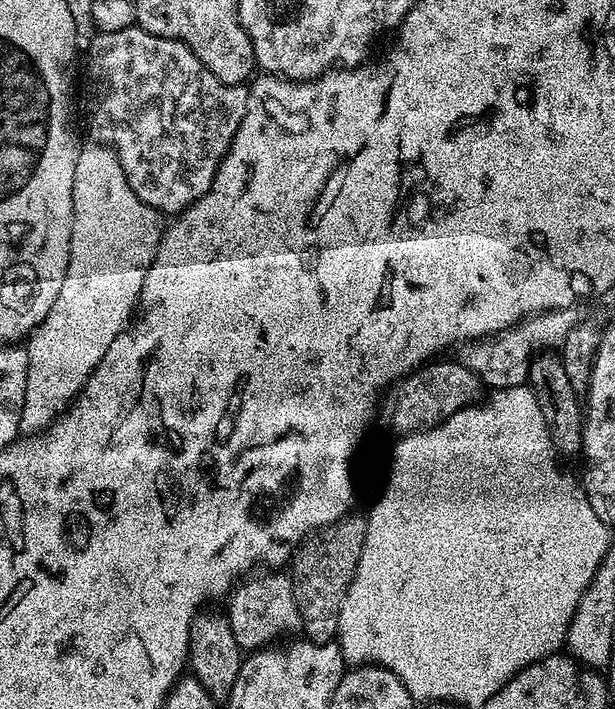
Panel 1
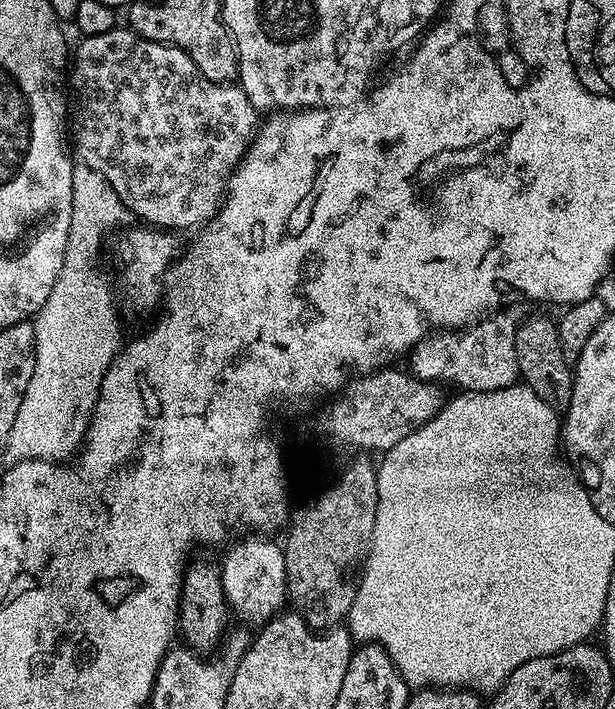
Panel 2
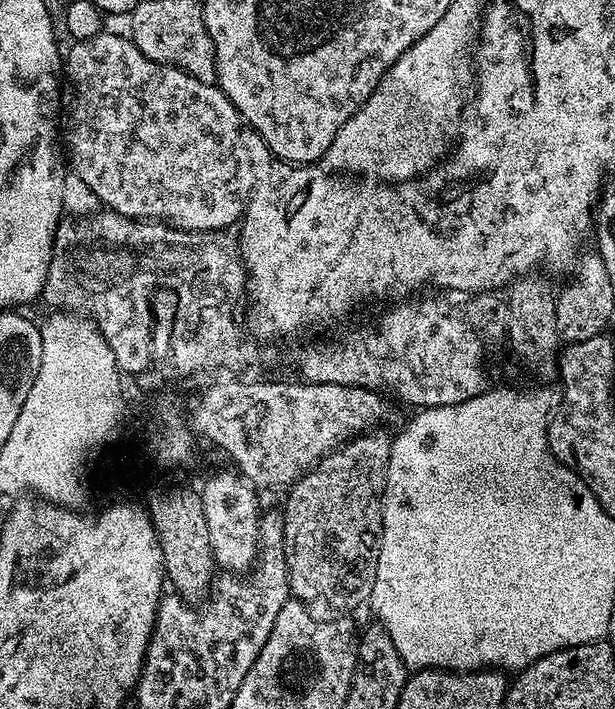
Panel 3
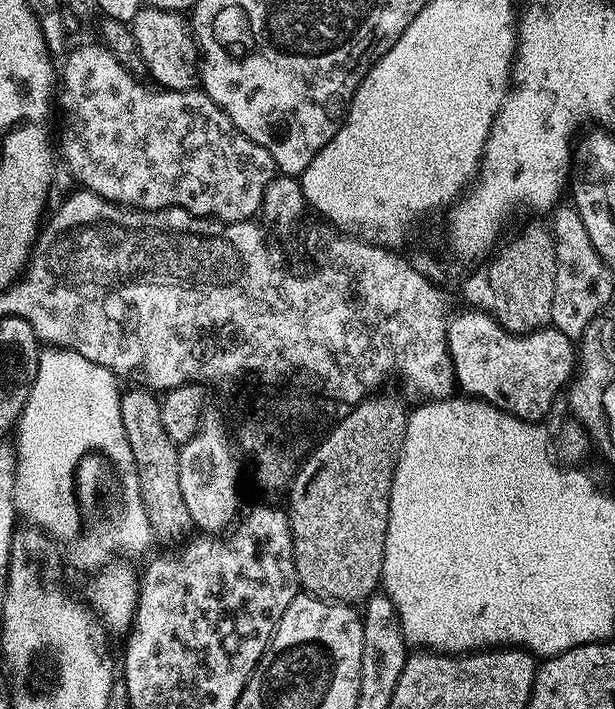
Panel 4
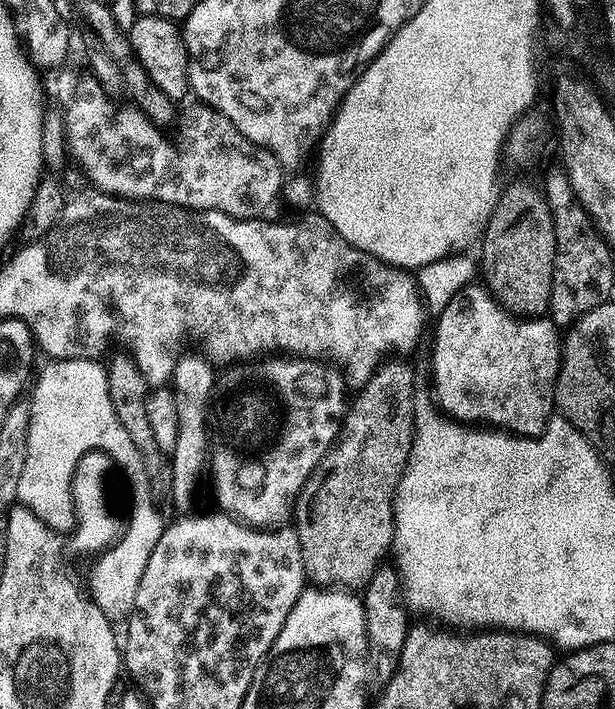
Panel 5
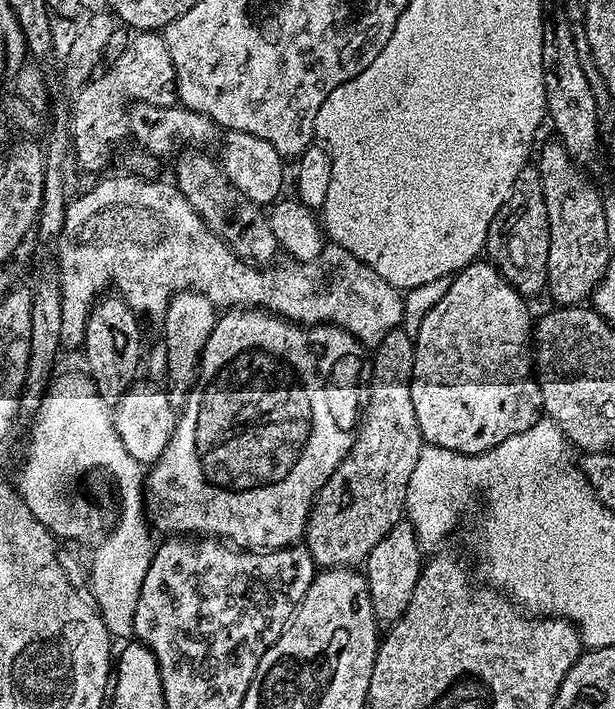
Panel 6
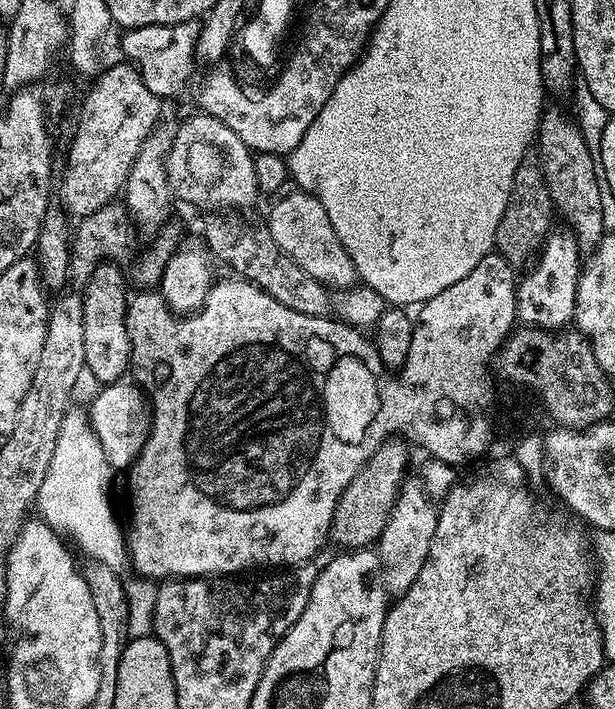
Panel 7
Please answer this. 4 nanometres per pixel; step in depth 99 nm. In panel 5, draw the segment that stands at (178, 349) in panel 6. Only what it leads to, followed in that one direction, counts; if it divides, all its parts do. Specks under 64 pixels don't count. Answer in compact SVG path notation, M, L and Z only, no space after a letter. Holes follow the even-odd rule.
M181 351L172 371L170 387L178 414L178 438L170 454L172 460L172 504L177 513L193 511L192 495L196 492L198 476L206 464L206 453L210 448L210 401L216 387L217 373L212 372L213 361L203 351Z

